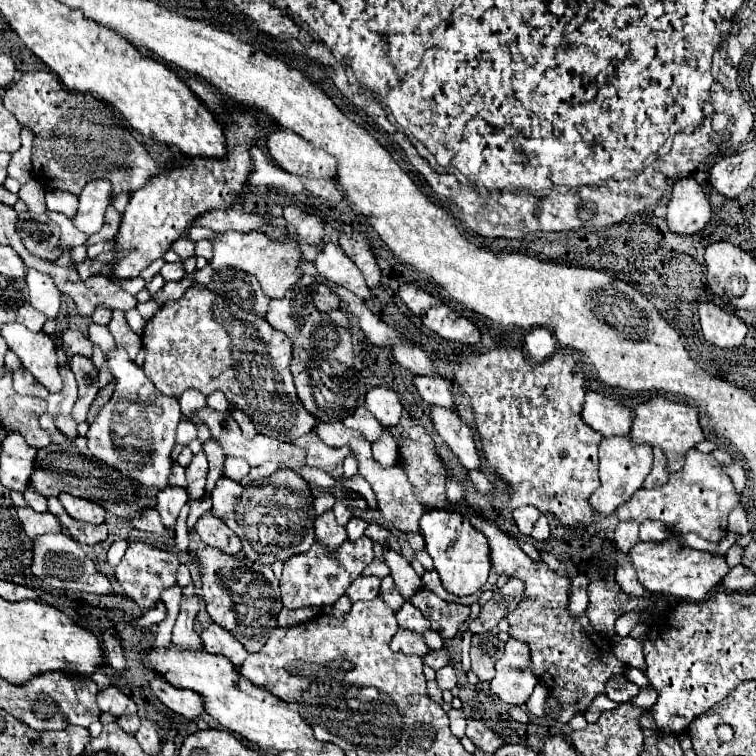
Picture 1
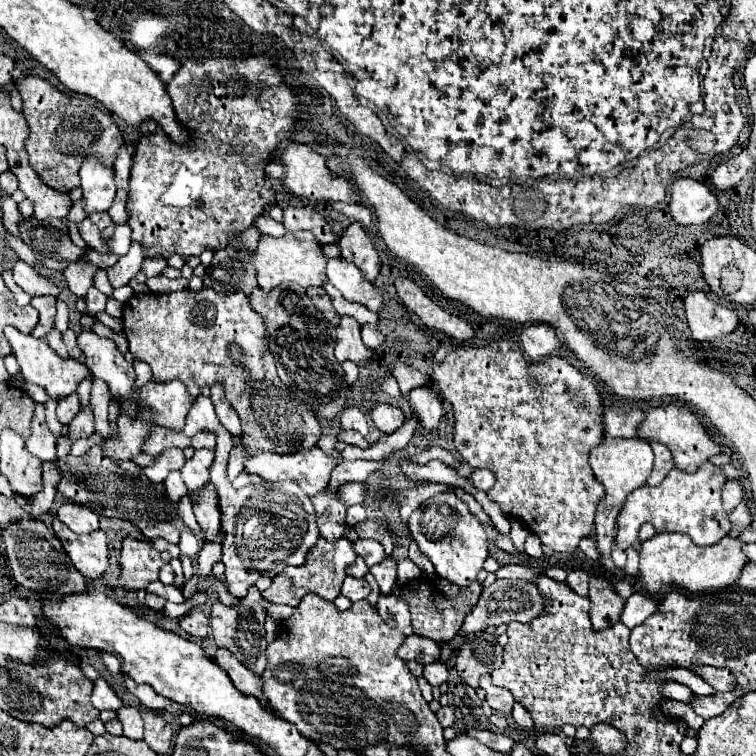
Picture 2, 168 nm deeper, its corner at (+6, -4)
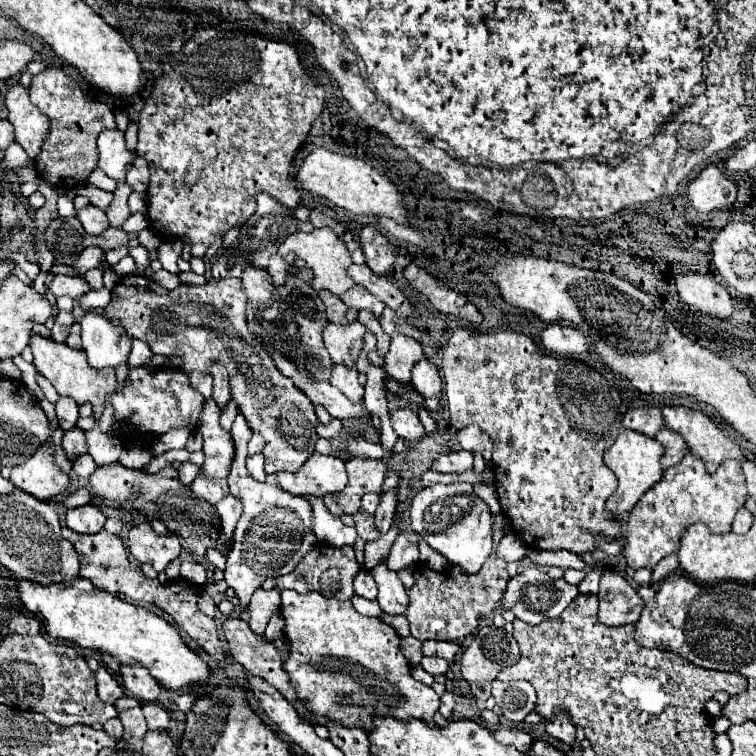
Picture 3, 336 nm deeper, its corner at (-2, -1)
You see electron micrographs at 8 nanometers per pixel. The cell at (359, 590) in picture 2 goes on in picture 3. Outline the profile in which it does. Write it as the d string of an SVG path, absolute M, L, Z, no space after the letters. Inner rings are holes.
M361 570L361 572L355 576L353 586L355 586L355 594L359 594L359 596L363 596L363 598L367 598L367 600L375 600L375 596L377 596L377 586L375 586L375 582L373 582L373 578L371 578L371 574L369 574L367 570Z

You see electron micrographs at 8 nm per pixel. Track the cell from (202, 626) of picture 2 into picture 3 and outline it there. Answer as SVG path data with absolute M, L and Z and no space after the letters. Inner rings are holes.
M63 526L63 538L67 538L73 548L79 552L81 556L81 570L79 576L87 578L95 588L107 590L111 594L119 594L125 596L129 600L139 600L139 602L151 602L157 608L161 608L163 612L167 612L177 626L185 628L185 632L195 638L201 648L205 648L211 656L215 656L217 660L223 660L223 648L219 642L219 634L217 634L217 624L213 618L209 618L207 614L203 614L197 608L197 594L199 594L199 586L191 584L189 580L169 580L169 584L161 584L159 580L149 580L143 576L141 568L129 562L129 554L121 542L119 536L109 534L107 530L101 530L99 534L75 534L73 530L69 530L67 526Z

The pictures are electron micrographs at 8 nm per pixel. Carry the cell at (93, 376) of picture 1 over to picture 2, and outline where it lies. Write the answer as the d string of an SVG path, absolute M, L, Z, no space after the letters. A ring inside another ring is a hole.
M77 393L61 399L59 405L57 405L57 419L59 419L59 423L61 425L69 425L73 421L73 417L79 413L79 409L81 409L81 405L79 405Z

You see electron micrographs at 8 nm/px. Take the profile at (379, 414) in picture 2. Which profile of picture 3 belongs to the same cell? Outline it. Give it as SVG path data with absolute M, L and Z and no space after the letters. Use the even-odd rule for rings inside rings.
M397 408L391 412L391 424L399 438L403 440L419 440L423 436L423 424L417 418L417 412L411 408Z

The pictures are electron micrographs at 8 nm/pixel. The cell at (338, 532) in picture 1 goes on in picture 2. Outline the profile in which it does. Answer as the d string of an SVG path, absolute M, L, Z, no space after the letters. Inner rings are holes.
M329 491L317 493L311 501L313 501L313 507L315 507L321 537L325 541L341 539L343 531L345 531L347 505L339 499L337 493L329 493Z

